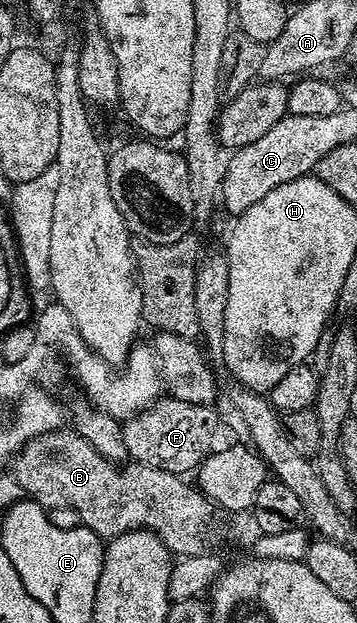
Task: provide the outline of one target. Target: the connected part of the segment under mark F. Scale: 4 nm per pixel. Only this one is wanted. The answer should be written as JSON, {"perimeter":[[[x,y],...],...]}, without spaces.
{"perimeter":[[[171,396],[161,397],[140,414],[123,423],[128,457],[133,463],[153,466],[171,474],[187,475],[195,471],[213,449],[212,441],[220,430],[215,405],[190,404]]]}

